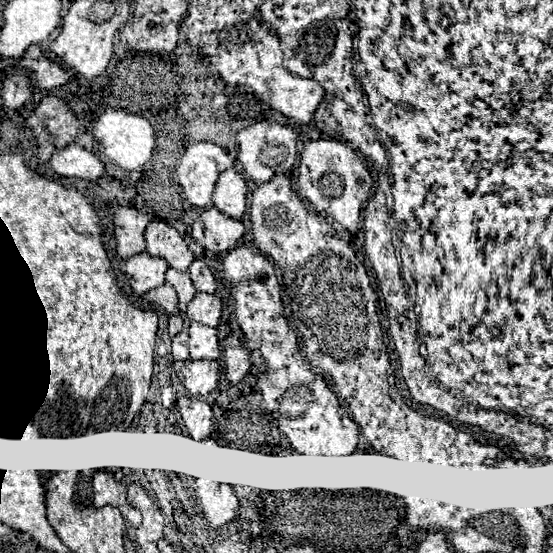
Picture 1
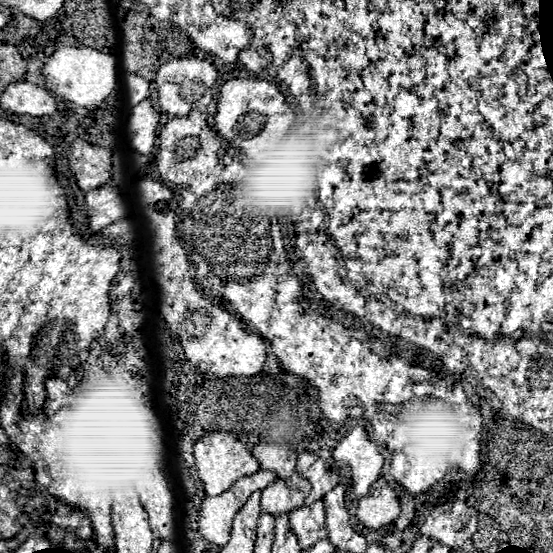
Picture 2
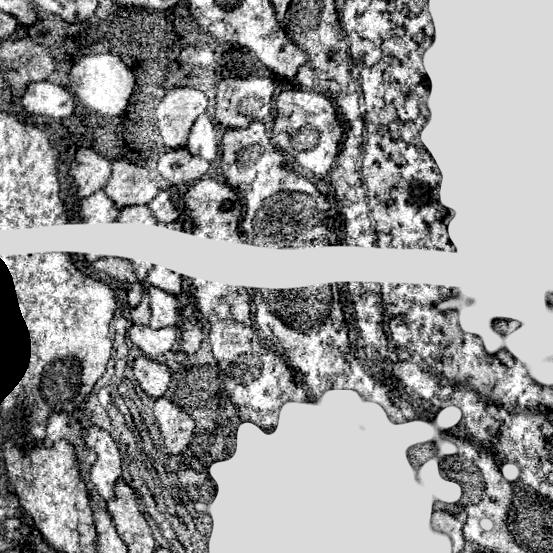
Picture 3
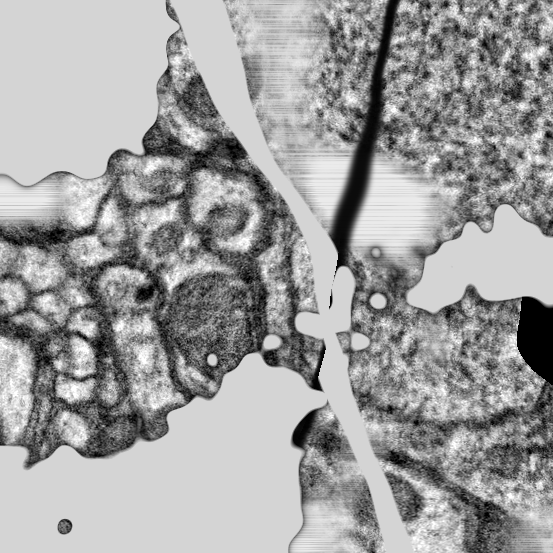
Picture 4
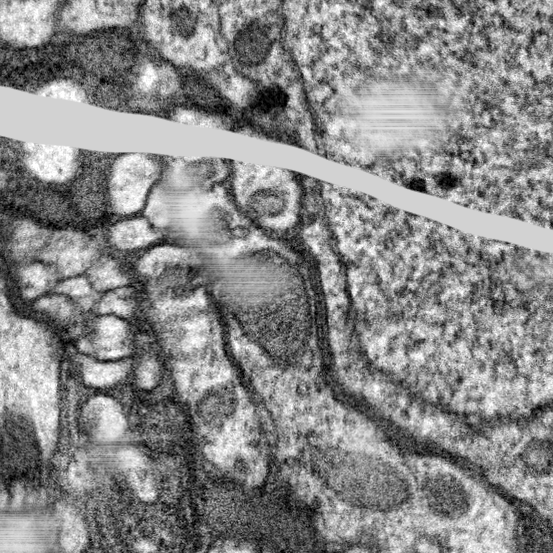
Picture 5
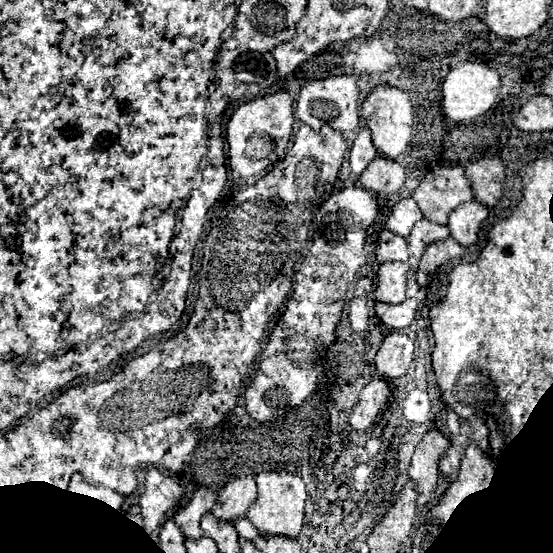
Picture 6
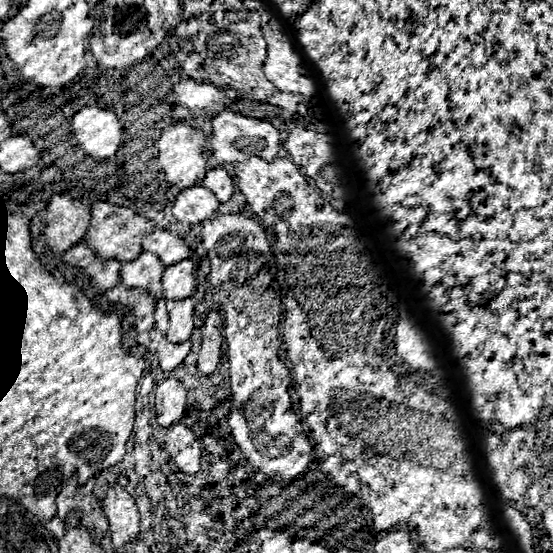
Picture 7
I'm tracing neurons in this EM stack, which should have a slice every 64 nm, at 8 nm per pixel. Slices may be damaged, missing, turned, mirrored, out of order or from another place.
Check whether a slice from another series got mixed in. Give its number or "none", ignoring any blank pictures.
none

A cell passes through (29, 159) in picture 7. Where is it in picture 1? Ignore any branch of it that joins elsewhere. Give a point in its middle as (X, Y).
(77, 162)

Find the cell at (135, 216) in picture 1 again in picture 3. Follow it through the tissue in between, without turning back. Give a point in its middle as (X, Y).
(91, 173)

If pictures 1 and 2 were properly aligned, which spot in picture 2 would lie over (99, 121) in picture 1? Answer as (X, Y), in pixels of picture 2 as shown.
(56, 58)

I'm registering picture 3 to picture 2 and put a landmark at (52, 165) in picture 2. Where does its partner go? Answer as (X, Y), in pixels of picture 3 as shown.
(64, 168)

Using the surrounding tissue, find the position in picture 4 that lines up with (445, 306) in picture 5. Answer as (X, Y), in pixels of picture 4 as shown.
(400, 318)

